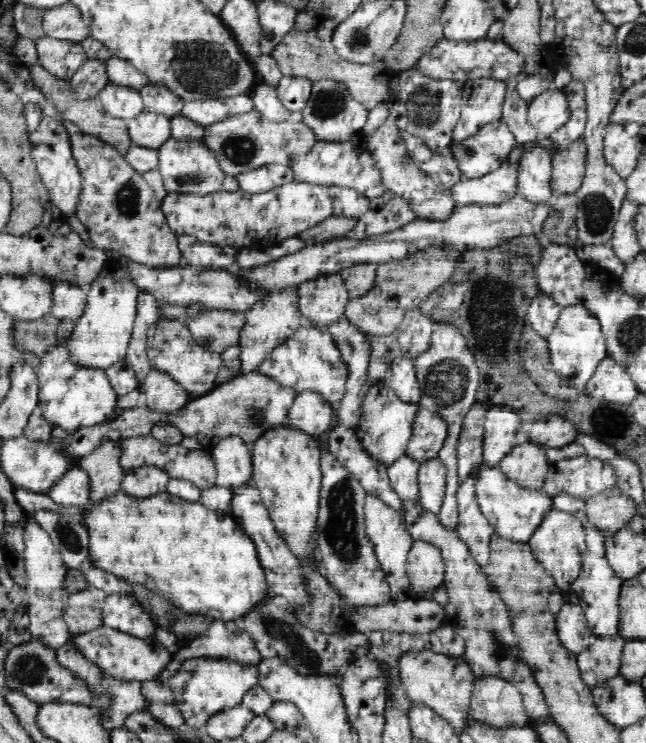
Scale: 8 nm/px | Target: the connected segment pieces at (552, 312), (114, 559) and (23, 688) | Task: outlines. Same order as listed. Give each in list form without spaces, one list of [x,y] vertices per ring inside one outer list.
[[[540,292],[531,300],[527,319],[530,320],[532,328],[534,328],[540,336],[547,338],[553,332],[554,328],[556,328],[562,310],[563,308],[550,296]]]
[[[119,490],[104,503],[90,504],[83,518],[92,536],[93,562],[129,584],[143,584],[187,613],[241,624],[250,611],[269,606],[276,596],[269,587],[257,545],[230,512],[211,511],[200,502],[188,503],[166,491],[149,499],[136,500],[126,498]]]
[[[32,639],[30,642],[16,644],[2,660],[2,686],[7,692],[19,692],[30,699],[34,705],[39,705],[50,700],[69,700],[70,702],[90,704],[90,693],[78,679],[74,679],[68,671],[58,666],[54,659],[54,651],[42,646],[40,641]]]

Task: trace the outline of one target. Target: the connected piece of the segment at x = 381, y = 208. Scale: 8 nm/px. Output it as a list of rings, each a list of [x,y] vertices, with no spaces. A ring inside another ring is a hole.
[[[386,192],[381,197],[369,199],[368,212],[357,219],[348,232],[322,240],[322,243],[340,239],[368,238],[368,236],[377,235],[380,232],[400,228],[416,218],[418,218],[417,214],[402,196]]]

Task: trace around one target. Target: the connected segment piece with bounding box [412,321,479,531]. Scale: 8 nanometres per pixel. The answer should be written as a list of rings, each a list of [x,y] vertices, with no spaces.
[[[448,321],[435,322],[426,348],[412,358],[416,371],[415,377],[421,393],[419,404],[426,409],[437,412],[446,421],[447,434],[437,458],[445,464],[448,472],[447,486],[445,499],[437,517],[440,524],[451,531],[456,528],[459,517],[456,499],[456,490],[459,487],[455,474],[455,465],[458,458],[456,442],[458,442],[461,433],[463,420],[466,415],[469,415],[475,404],[479,384],[477,360],[469,347],[466,338],[462,335],[462,330],[458,329],[458,326],[454,323]]]

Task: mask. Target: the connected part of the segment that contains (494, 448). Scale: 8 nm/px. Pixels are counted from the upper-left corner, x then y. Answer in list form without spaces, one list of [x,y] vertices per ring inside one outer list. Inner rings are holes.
[[[494,405],[485,412],[483,452],[484,466],[498,467],[514,447],[528,441],[521,413],[510,407]]]

